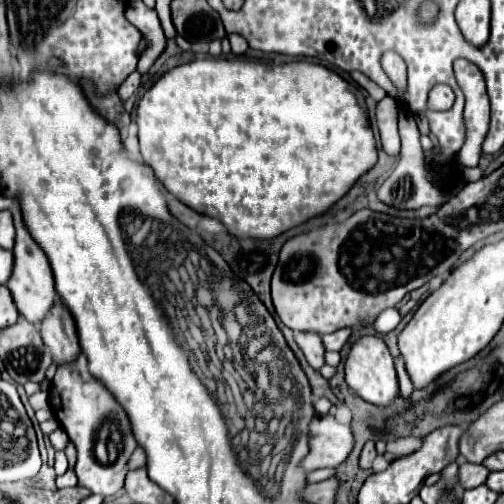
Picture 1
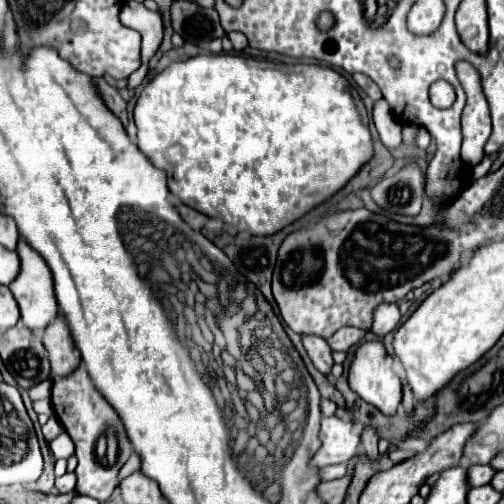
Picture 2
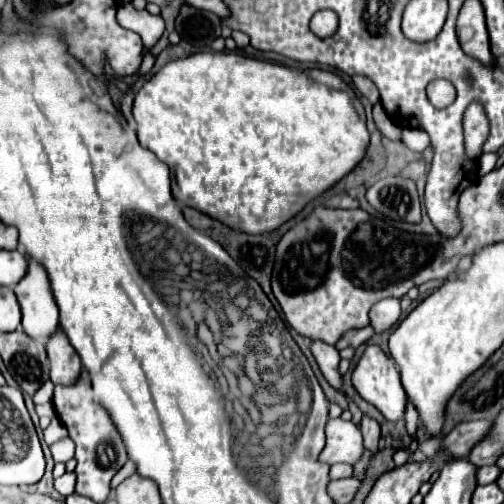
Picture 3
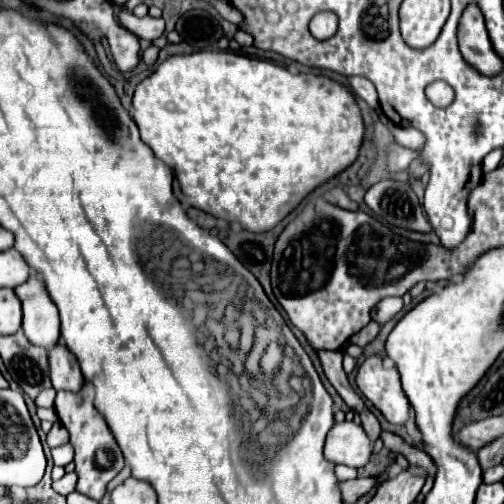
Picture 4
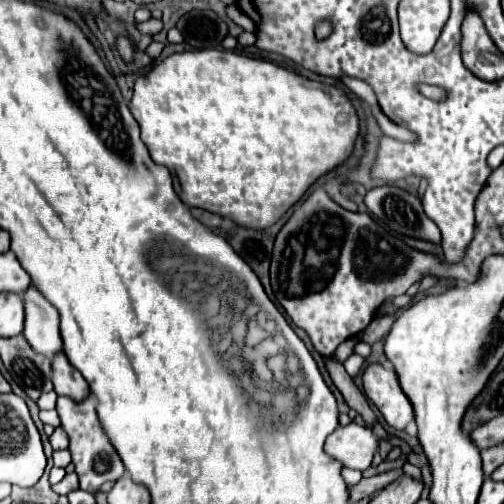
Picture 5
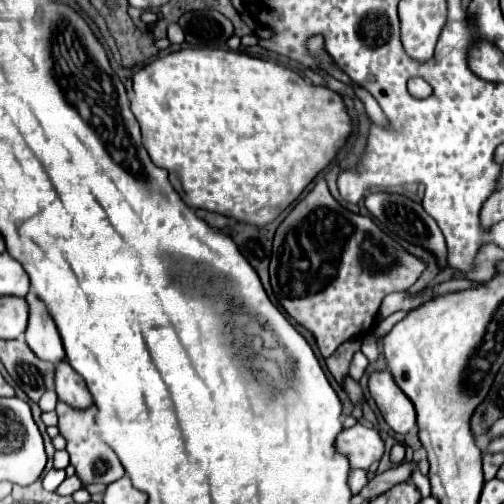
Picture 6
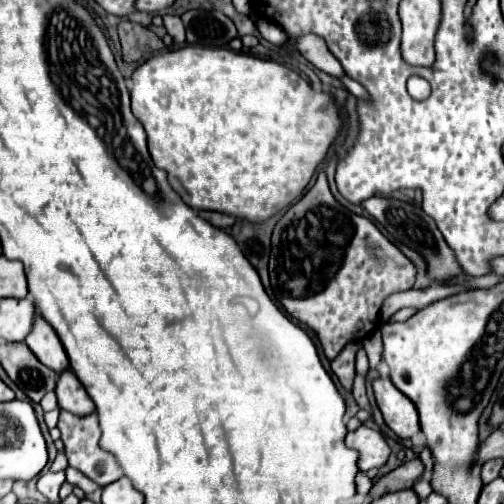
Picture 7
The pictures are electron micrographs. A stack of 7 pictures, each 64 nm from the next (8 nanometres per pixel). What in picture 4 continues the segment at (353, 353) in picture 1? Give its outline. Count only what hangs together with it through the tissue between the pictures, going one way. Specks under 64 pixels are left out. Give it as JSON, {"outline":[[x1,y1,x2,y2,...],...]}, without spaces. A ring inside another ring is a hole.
{"outline":[[368,356,358,368,356,384,362,396,368,398,390,424,406,424,410,418,410,404,400,386,396,368,388,368,380,356]]}

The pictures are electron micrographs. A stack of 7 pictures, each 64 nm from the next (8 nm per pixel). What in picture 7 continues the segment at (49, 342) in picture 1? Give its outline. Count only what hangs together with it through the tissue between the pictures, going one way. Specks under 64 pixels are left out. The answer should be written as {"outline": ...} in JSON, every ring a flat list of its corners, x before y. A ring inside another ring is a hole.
{"outline":[[70,370,58,378,56,396,58,396,58,406,66,412,72,412,76,416,88,416,96,412,92,398,86,394,84,386]]}

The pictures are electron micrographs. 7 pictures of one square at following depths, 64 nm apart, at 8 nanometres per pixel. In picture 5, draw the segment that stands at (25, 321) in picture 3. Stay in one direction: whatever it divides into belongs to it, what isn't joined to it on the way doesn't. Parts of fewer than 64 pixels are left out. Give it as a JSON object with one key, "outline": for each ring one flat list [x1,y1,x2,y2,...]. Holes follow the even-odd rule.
{"outline":[[32,286,24,292,26,324,24,336,28,344,42,356,54,358,62,352,62,338,58,332,58,312,48,304,48,300,36,292]]}

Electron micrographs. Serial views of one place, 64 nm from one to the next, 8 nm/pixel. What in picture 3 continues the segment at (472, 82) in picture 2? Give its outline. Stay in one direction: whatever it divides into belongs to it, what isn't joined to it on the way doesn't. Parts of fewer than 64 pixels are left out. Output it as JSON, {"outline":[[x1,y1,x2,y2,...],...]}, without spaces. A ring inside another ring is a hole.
{"outline":[[474,104,464,114,464,141,468,158,480,157,480,148,486,136,488,136,488,118,484,116,484,110,480,108,480,104]]}

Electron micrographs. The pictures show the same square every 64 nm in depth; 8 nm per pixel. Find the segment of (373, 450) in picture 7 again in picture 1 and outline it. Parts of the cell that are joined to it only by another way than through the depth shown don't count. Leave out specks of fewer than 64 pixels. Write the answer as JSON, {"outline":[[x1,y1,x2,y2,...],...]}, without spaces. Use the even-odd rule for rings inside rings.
{"outline":[[332,414,316,416,310,424,310,454,302,460,306,472,340,466,354,448,350,426,340,424]]}

